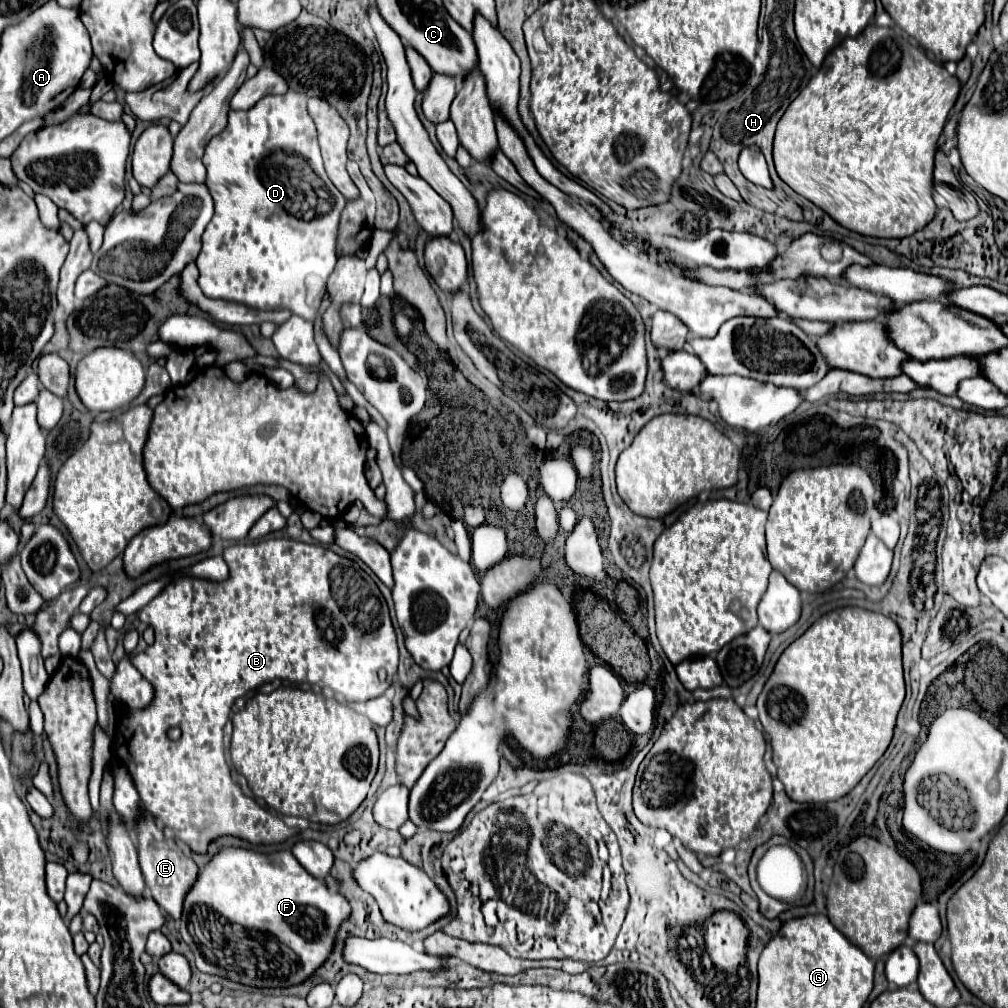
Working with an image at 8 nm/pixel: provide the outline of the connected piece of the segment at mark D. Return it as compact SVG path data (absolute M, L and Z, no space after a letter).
M289 90L283 96L267 96L267 98L259 100L247 112L241 112L241 110L231 112L225 130L221 134L217 134L215 138L211 138L211 142L207 144L203 164L207 168L205 184L209 186L211 196L215 200L215 216L211 218L211 222L207 224L207 228L203 232L203 248L201 248L201 254L197 258L199 286L201 286L203 294L209 298L217 298L217 300L239 302L239 304L251 306L255 310L275 310L279 306L287 306L287 310L291 310L293 314L297 314L305 320L315 320L321 298L325 296L327 278L333 272L335 262L337 262L337 234L339 234L339 218L341 218L341 212L345 206L345 198L333 186L333 182L329 180L329 176L323 168L323 158L319 152L319 144L317 144L317 128L315 128L311 116L307 112L307 98L299 92Z

